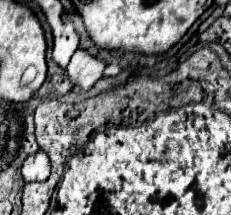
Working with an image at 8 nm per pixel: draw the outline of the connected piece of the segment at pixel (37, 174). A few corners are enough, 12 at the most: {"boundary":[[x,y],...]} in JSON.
{"boundary":[[46,152],[28,156],[22,164],[26,182],[50,176],[50,158]]}

